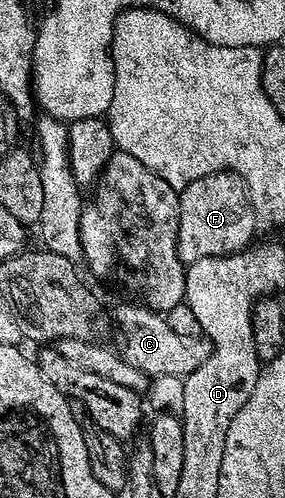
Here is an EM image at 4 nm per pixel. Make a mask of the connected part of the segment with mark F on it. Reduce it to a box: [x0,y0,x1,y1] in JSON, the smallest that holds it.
[177,170,259,264]

